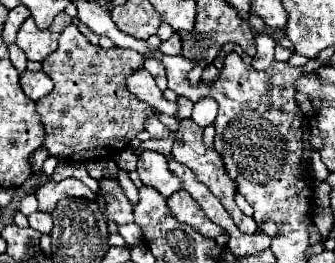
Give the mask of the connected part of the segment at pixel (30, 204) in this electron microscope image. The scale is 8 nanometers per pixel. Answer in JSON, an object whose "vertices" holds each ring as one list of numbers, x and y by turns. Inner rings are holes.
{"vertices":[[26,195,20,203,18,203,18,211,22,211,24,215,32,215,32,213,36,213,38,211,38,199,36,199,36,195]]}

